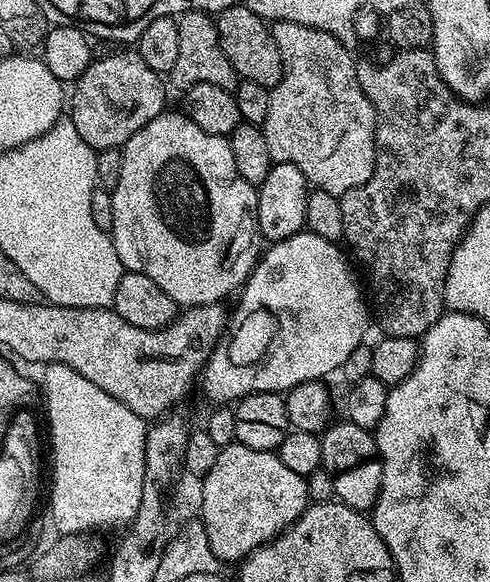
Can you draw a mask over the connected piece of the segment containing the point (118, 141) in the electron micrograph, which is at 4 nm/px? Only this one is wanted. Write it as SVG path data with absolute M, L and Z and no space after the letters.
M122 52L90 62L87 72L83 72L83 76L77 79L71 90L71 106L73 102L71 120L75 124L75 132L79 132L85 143L96 151L124 147L125 142L131 140L135 132L139 132L139 128L155 120L166 109L165 90L161 87L161 82L163 82L162 75L147 68L147 64L143 64L143 60L135 52L129 54Z

